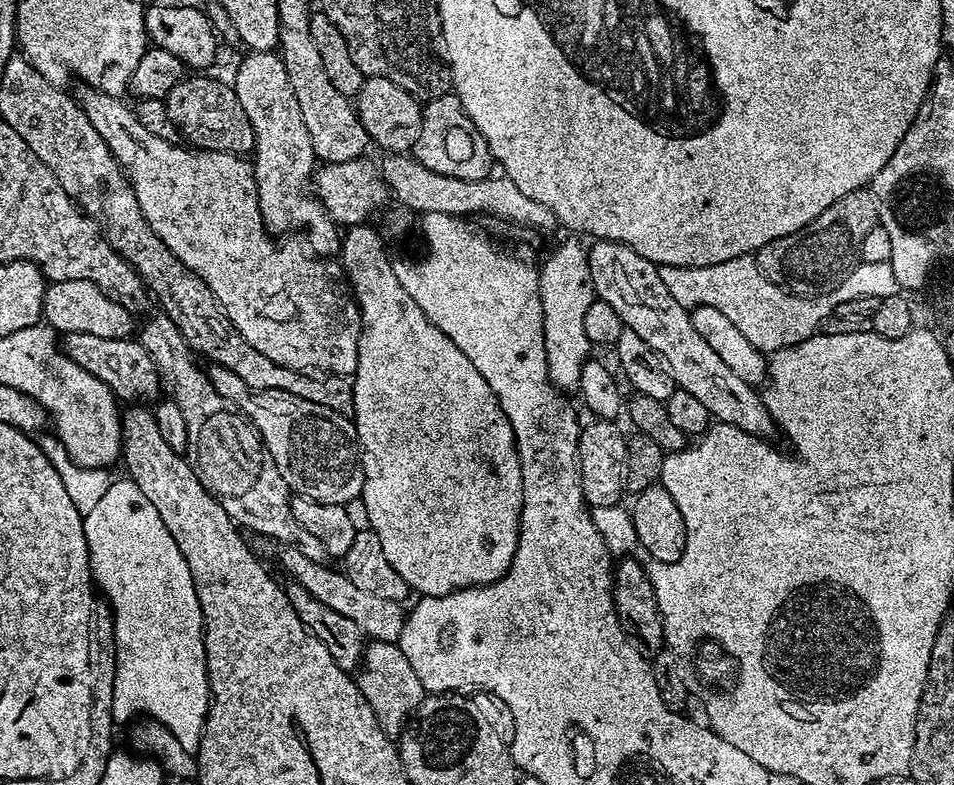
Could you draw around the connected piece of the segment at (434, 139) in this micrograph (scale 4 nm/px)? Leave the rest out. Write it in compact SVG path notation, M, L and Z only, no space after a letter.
M455 91L427 101L423 105L423 109L422 131L418 134L414 159L422 166L426 166L426 170L434 170L434 174L446 174L446 178L489 179L491 172L488 171L494 168L490 146L486 142L486 138L482 138L482 134L478 134L478 126L474 126L474 122L470 122Z

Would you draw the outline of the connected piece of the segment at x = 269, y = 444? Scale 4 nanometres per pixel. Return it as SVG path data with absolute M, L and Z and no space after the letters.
M212 364L207 374L214 390L218 390L222 398L230 398L251 420L266 450L270 450L278 474L282 474L286 486L295 495L345 506L351 505L351 500L361 499L364 490L362 449L356 439L356 425L349 417L281 391L253 391L242 378L218 364Z

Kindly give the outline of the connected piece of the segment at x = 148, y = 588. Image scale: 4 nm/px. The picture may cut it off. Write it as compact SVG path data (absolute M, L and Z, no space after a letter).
M113 479L106 490L106 494L95 504L94 510L83 515L84 533L86 534L86 546L88 547L88 565L92 568L92 579L95 587L104 591L103 599L112 610L112 622L114 624L114 638L116 639L116 673L114 682L110 685L111 716L117 725L124 724L131 718L132 712L139 708L148 711L148 714L159 721L166 730L174 734L175 741L191 754L200 749L200 739L204 733L204 720L208 716L210 697L208 694L208 667L206 666L206 650L204 649L204 615L202 606L198 600L194 578L190 574L190 566L186 564L186 558L182 556L182 550L178 550L178 542L166 530L166 522L158 518L158 510L154 510L154 502L149 502L146 494L138 490L138 486L130 479Z

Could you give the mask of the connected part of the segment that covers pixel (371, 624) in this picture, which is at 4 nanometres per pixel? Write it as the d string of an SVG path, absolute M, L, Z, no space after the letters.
M285 547L283 551L280 560L284 563L285 570L292 575L291 579L303 586L314 598L318 598L318 602L323 602L325 606L330 606L330 610L338 610L338 614L350 618L350 622L354 622L354 626L358 626L364 631L365 637L391 644L399 641L406 615L405 605L401 601L378 598L374 594L369 594L368 591L354 586L354 582L350 582L348 575L339 567L328 568L327 563L314 562L310 558L306 558L306 554L302 554L302 550Z

